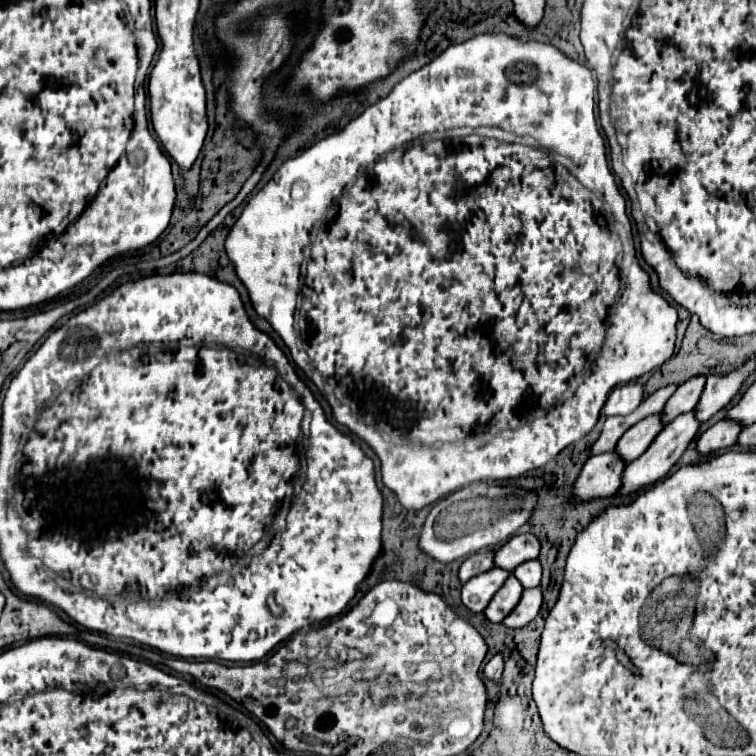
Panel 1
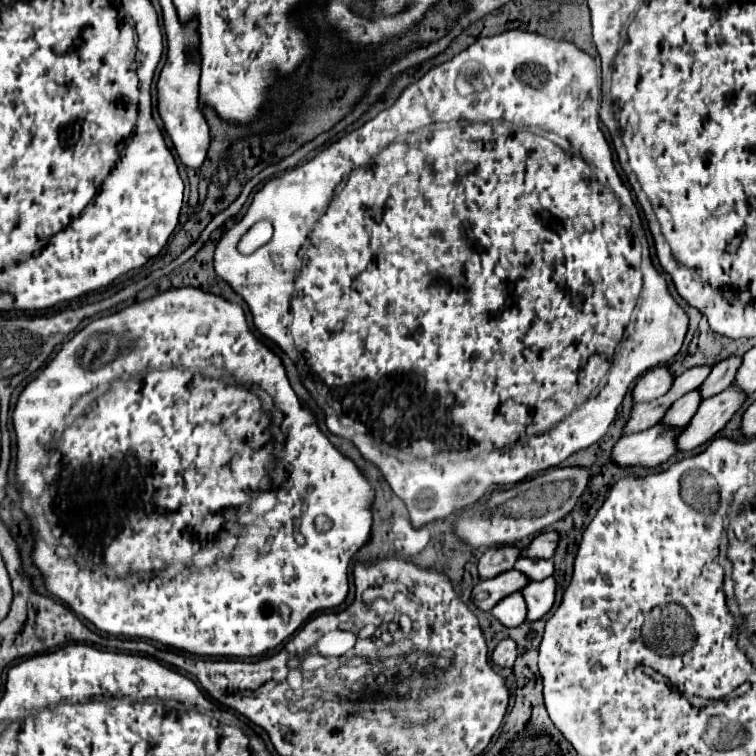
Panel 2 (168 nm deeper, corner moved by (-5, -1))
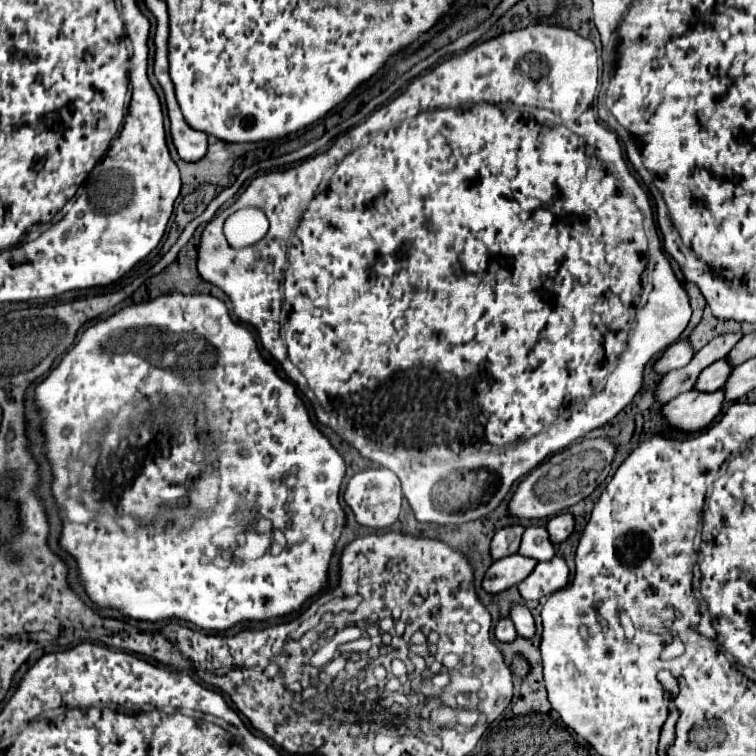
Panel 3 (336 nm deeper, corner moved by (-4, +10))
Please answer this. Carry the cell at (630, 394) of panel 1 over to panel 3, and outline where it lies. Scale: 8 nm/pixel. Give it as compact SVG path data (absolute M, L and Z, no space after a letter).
M679 340L675 342L673 346L669 346L653 364L653 370L657 374L667 374L671 370L677 370L677 368L683 368L689 360L693 358L693 350L691 346L685 342L685 340Z

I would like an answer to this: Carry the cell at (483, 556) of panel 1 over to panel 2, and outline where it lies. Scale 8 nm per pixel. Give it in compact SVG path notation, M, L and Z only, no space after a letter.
M514 545L490 547L478 561L480 577L486 579L486 577L494 577L494 575L500 575L500 573L512 569L518 555L520 555L520 549Z

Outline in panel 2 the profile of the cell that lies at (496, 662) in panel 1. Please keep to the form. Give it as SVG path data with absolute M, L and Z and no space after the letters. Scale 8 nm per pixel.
M502 639L492 653L492 661L498 667L512 667L516 661L516 641L514 639Z

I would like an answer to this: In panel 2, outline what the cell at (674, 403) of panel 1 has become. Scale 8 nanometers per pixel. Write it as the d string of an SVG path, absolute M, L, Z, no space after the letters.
M736 355L724 359L720 363L716 363L714 369L712 369L712 373L708 375L708 379L700 387L702 397L708 399L710 395L716 395L716 393L728 389L734 383L734 379L736 379L736 371L738 371L740 363L742 363L742 357L736 357Z

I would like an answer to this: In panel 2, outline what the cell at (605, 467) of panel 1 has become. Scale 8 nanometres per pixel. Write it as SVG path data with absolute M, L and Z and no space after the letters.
M654 425L636 435L624 435L612 453L612 461L626 465L644 465L656 467L668 461L676 453L678 435L682 435L684 427L674 429L668 425Z

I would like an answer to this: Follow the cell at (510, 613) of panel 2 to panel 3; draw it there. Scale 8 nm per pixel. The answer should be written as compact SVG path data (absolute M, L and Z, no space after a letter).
M511 602L511 608L509 608L509 614L511 614L511 620L517 628L517 634L519 636L525 636L525 638L531 638L535 634L535 624L533 624L533 616L529 612L529 608L525 604L519 604L519 602Z

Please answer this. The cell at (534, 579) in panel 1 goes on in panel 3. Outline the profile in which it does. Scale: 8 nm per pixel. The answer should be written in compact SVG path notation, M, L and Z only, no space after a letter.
M531 526L525 530L521 546L519 546L519 554L533 558L533 560L551 560L555 556L555 548L549 542L547 530L545 526Z

